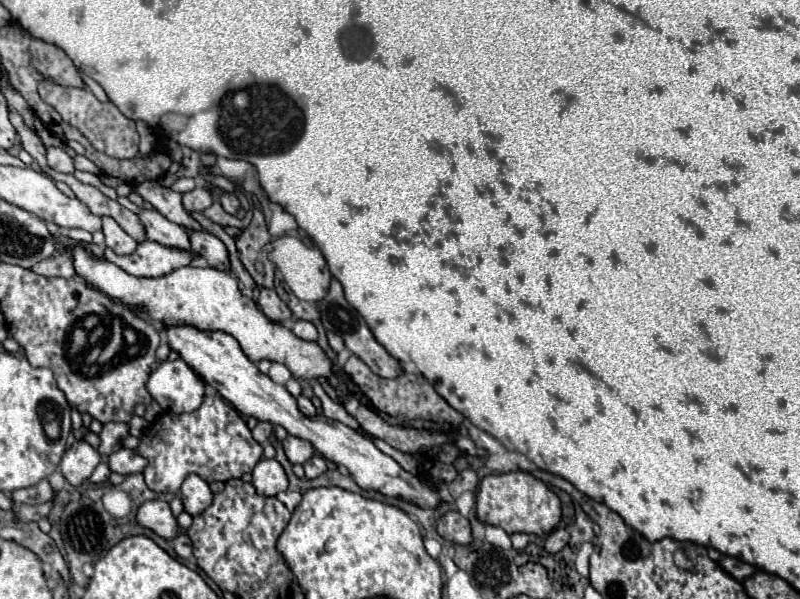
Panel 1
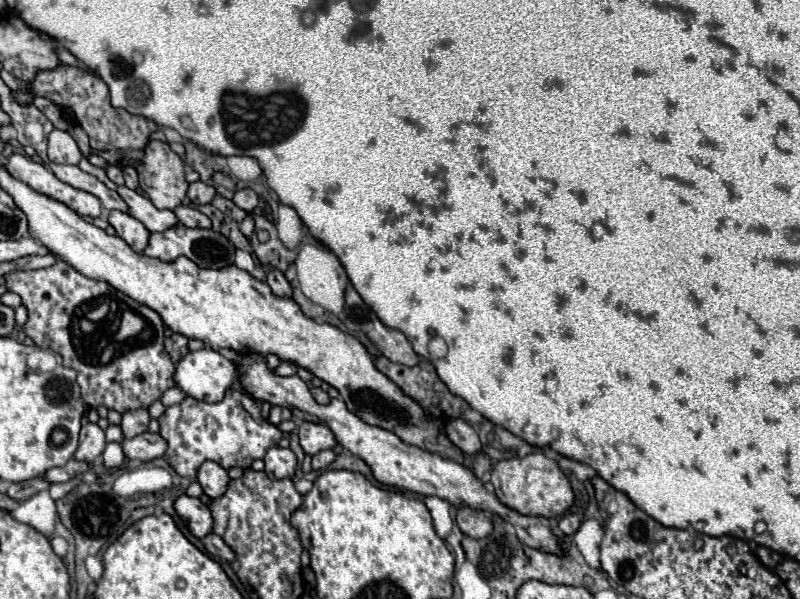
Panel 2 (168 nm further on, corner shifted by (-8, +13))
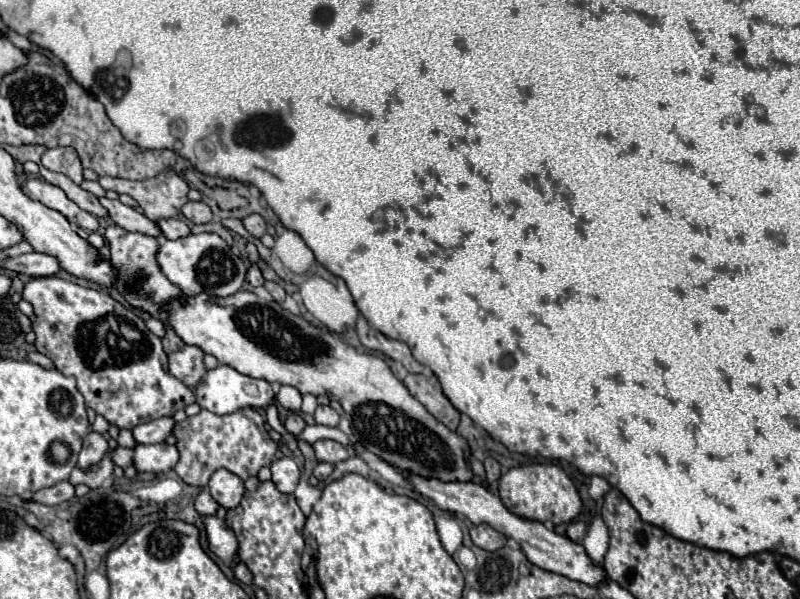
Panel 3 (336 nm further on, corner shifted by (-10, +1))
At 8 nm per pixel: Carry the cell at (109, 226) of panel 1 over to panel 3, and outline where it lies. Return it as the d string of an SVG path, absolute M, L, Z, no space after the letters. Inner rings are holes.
M111 224L105 232L105 240L111 248L111 262L113 266L119 270L119 278L117 278L117 290L127 298L127 302L133 306L133 308L139 308L143 312L149 312L151 316L159 318L165 328L167 328L167 334L163 338L163 350L167 354L179 350L183 346L181 338L167 326L165 322L165 312L159 312L159 306L163 302L169 302L171 298L179 296L179 288L173 286L165 276L163 272L159 270L157 262L155 262L155 254L159 250L159 240L153 238L153 236L145 236L145 234L137 234L137 232L127 232L123 230L121 226L117 224Z

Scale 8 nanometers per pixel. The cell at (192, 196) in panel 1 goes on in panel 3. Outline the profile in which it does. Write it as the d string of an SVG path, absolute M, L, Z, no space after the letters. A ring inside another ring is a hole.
M189 200L181 208L181 212L183 212L185 218L189 218L195 224L205 224L205 222L211 222L213 220L213 212L211 212L211 208L205 202L191 202Z

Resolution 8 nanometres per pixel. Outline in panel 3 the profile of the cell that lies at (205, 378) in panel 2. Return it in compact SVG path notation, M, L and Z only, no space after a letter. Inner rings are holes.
M219 364L213 370L207 370L207 374L201 378L201 382L195 386L195 396L197 396L197 404L213 414L231 414L239 408L251 406L251 408L263 408L267 404L271 404L275 400L275 390L269 382L265 380L257 380L251 376L245 376L241 372L237 372L231 366Z

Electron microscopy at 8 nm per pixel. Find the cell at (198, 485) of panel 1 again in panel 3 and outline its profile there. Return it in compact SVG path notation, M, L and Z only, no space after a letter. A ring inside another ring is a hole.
M221 468L221 470L217 470L209 478L207 490L209 490L209 494L213 496L213 500L219 506L223 506L223 508L235 508L241 502L241 498L243 498L245 486L243 486L241 478L237 478L229 470Z

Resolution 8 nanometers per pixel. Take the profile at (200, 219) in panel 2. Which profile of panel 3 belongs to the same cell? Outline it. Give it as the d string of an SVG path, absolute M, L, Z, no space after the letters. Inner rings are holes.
M179 218L159 220L157 224L161 226L161 232L165 234L165 238L169 238L169 240L177 240L177 238L183 238L183 236L189 236L191 234L189 226L183 220L179 220Z

